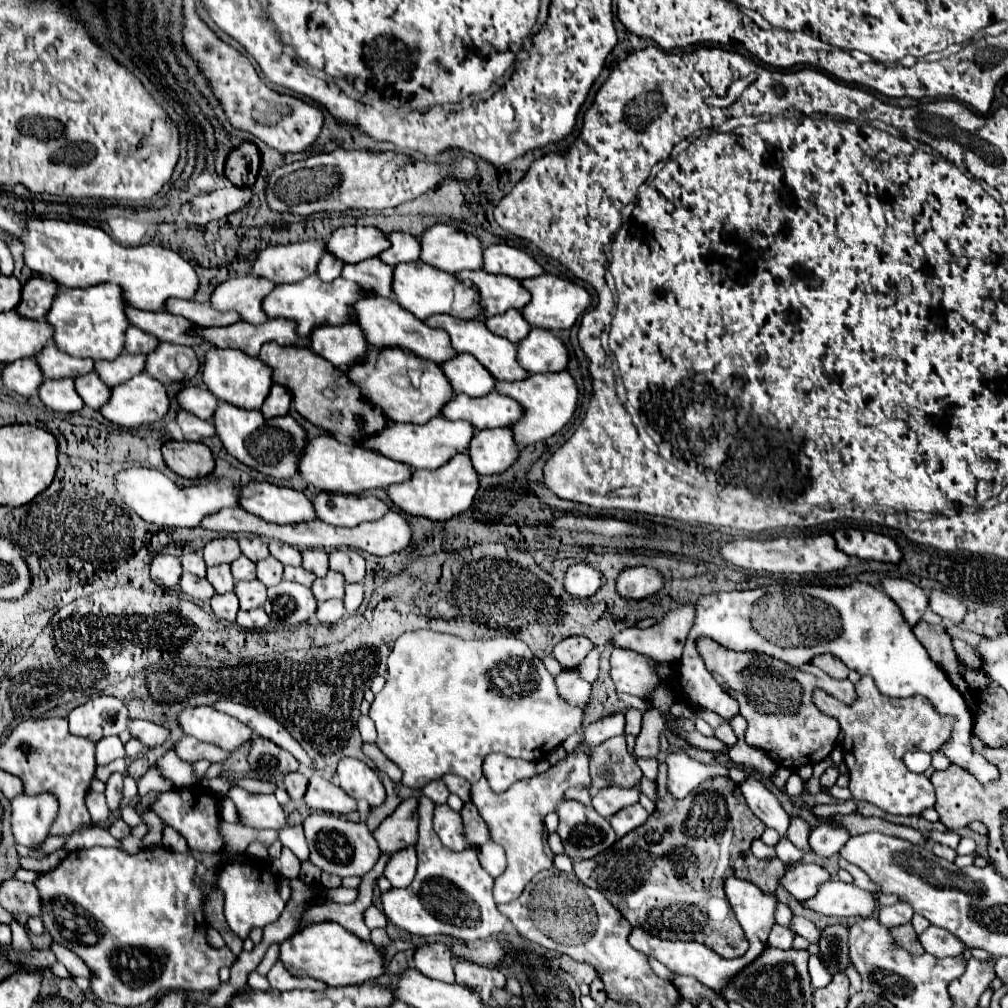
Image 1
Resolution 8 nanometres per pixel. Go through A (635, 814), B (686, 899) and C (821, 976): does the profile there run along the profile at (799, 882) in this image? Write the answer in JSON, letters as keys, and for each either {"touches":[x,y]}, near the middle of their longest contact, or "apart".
{"A":"apart","B":{"touches":[782,875]},"C":"apart"}

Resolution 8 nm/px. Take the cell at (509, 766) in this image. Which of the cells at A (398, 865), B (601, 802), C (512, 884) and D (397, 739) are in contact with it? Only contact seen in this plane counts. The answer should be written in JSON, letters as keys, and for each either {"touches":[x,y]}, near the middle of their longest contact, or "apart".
{"A":"apart","B":"apart","C":{"touches":[515,782]},"D":{"touches":[509,757]}}

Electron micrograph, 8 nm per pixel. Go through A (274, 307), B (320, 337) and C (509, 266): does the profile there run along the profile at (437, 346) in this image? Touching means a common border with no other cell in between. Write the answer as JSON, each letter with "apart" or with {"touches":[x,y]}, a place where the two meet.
{"A":{"touches":[353,304]},"B":{"touches":[361,331]},"C":"apart"}

